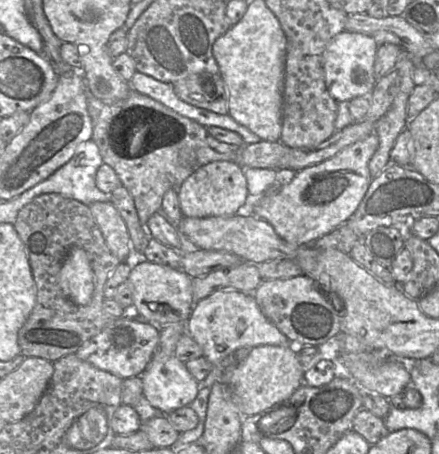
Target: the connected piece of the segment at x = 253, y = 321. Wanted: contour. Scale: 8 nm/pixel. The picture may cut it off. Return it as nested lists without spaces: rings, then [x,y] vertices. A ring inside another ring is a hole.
[[[218,290],[195,302],[189,319],[186,322],[187,334],[202,348],[205,357],[213,366],[220,364],[228,355],[235,350],[244,347],[256,347],[261,345],[289,346],[295,350],[301,350],[301,345],[294,345],[290,340],[273,325],[260,311],[252,294],[243,293],[237,290]]]

